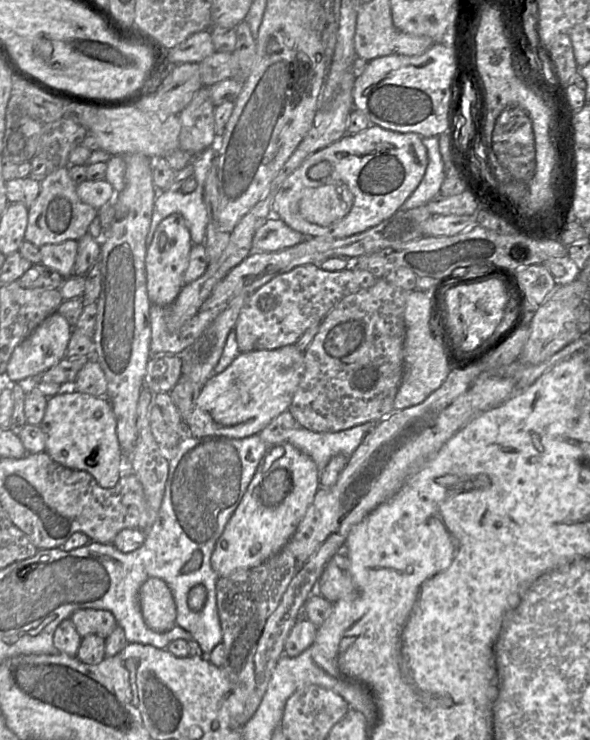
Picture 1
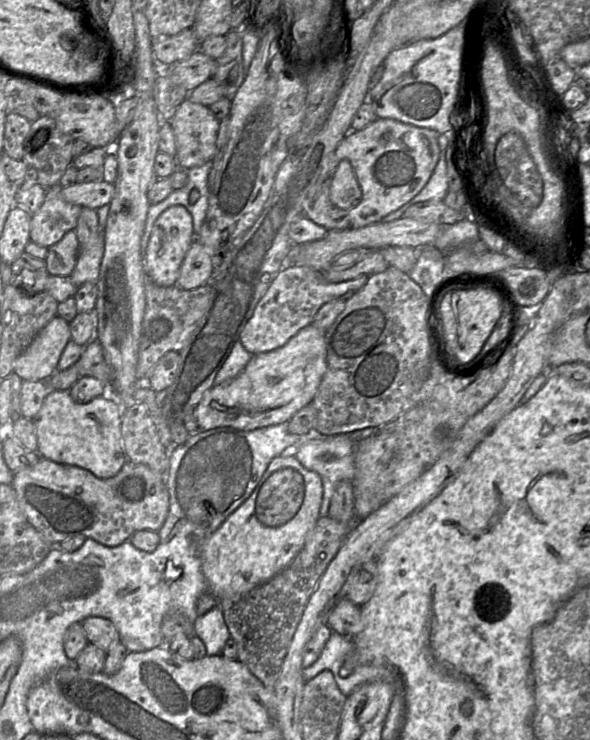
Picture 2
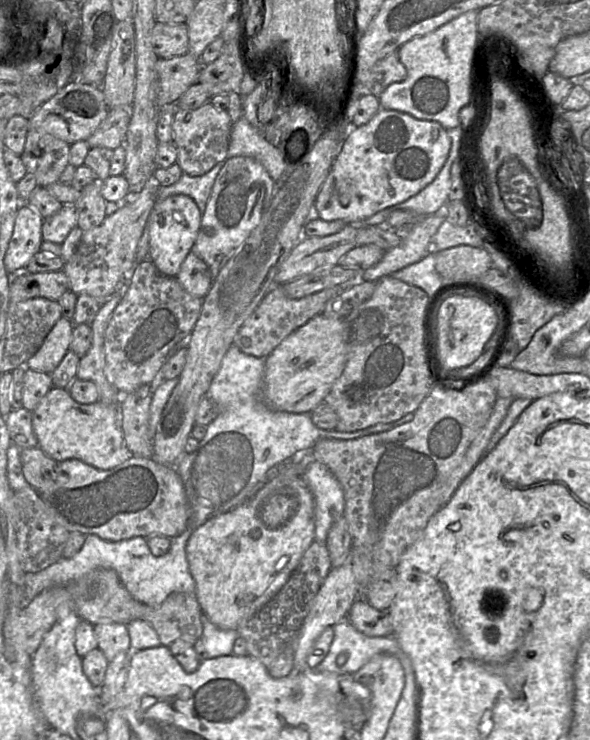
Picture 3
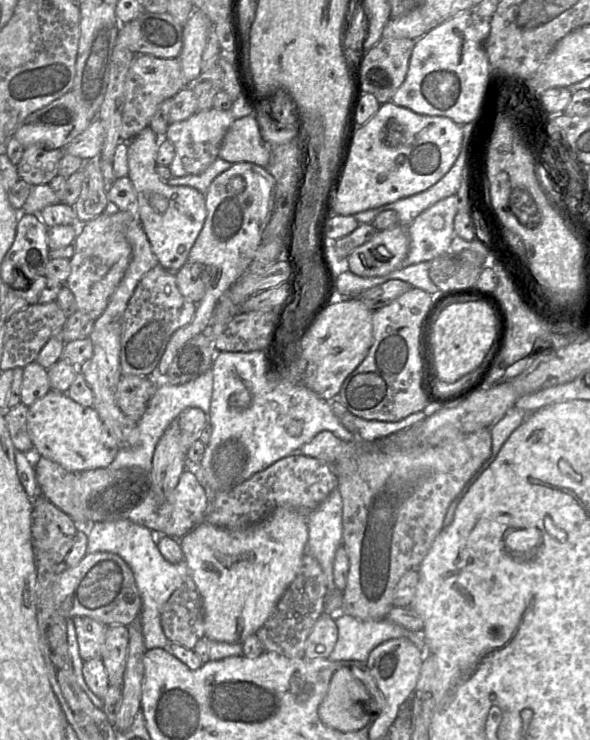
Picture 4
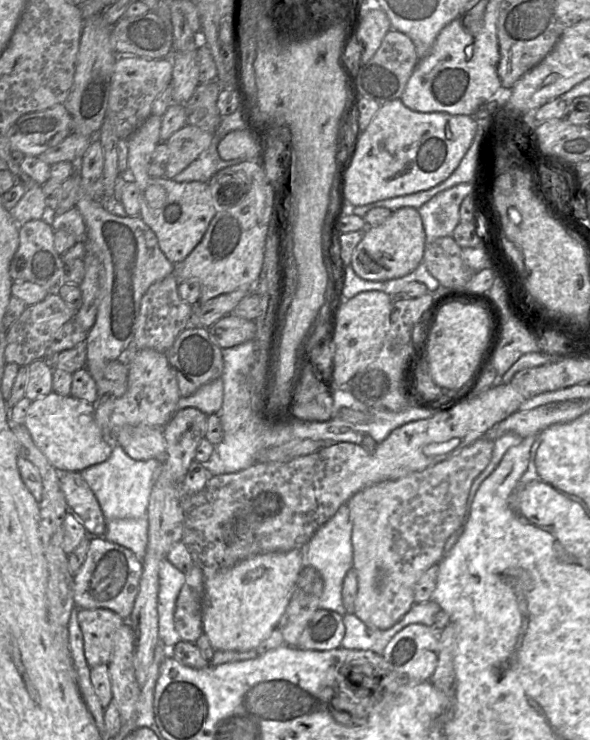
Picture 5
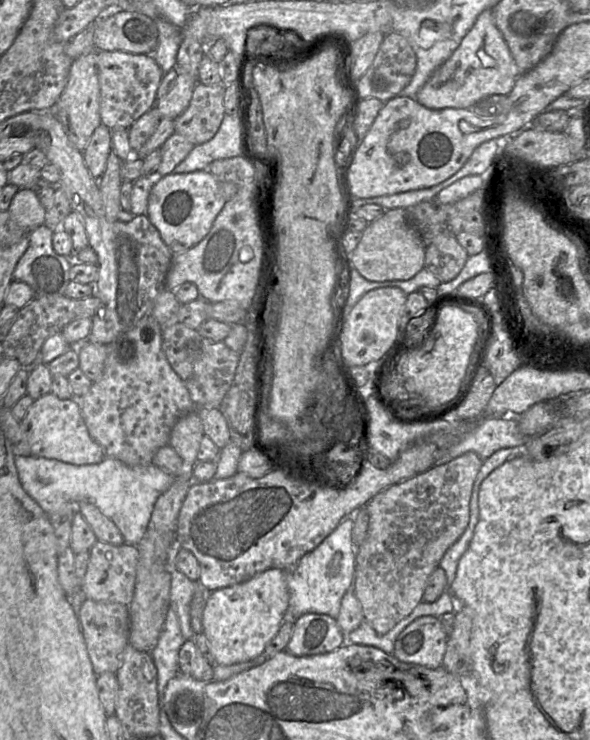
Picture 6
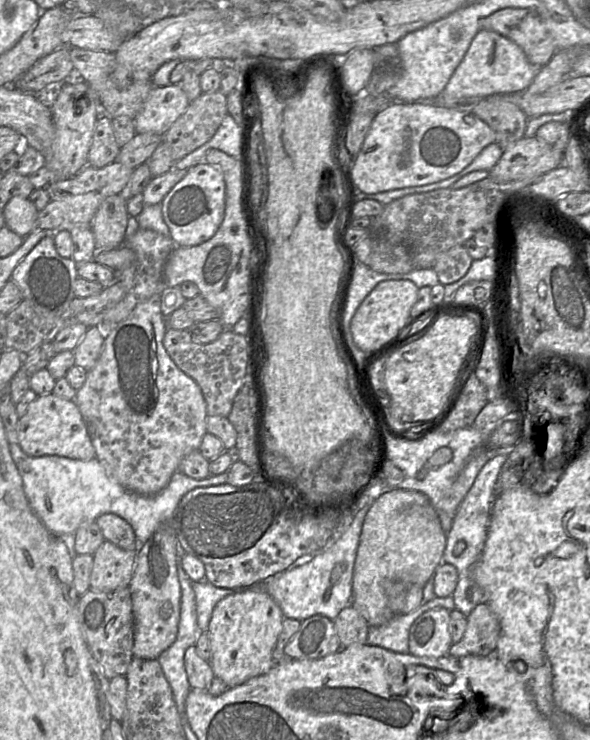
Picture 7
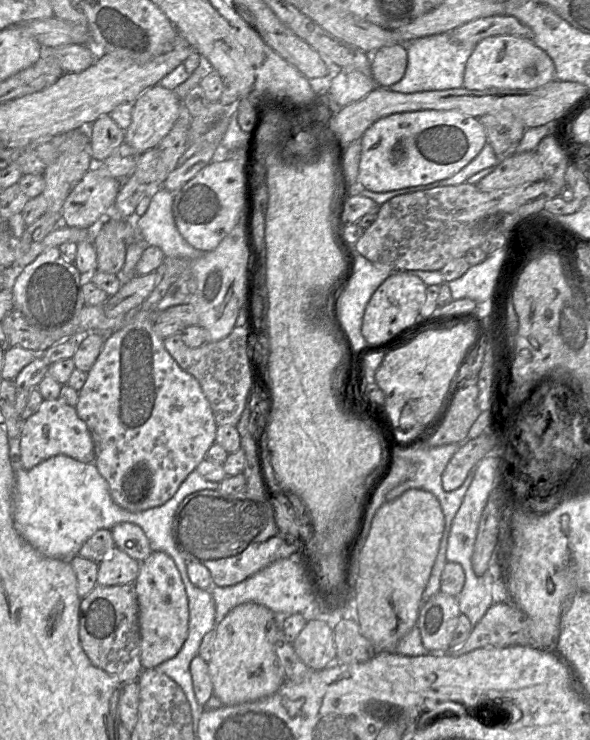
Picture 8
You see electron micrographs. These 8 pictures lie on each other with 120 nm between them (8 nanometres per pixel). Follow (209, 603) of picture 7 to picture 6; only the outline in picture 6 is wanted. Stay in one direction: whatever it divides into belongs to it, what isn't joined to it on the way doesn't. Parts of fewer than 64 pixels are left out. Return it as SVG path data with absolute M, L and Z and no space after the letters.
M172 569L170 607L177 614L181 633L186 640L194 639L195 636L190 622L190 604L195 590L195 582L177 569Z

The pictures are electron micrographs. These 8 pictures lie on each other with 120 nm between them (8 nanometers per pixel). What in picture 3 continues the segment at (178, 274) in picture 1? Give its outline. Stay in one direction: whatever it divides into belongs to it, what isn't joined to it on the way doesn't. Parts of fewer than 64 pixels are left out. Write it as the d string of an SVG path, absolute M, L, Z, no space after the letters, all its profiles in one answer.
M183 194L172 195L156 201L148 217L149 259L158 271L169 277L176 277L180 267L192 251L201 227L202 213L195 201Z

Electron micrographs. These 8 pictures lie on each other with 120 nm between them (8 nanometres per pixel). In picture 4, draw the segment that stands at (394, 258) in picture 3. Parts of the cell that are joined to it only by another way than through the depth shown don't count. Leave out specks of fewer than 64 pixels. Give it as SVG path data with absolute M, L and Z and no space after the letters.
M456 194L444 198L420 213L406 227L409 247L401 268L449 253L454 236L454 217L457 214Z

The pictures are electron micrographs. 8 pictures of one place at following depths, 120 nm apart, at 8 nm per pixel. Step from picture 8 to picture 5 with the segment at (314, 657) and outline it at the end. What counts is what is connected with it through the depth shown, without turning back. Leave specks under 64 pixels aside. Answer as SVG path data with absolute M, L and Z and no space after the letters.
M318 609L296 647L307 651L330 651L341 647L344 635L342 616L334 611Z

